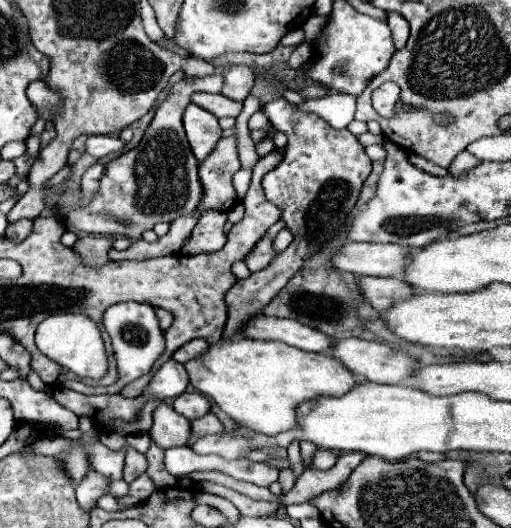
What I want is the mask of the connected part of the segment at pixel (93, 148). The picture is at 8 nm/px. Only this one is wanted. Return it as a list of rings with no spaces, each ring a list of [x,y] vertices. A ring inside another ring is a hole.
[[[90,136],[86,140],[86,152],[94,158],[102,158],[108,156],[110,152],[118,152],[122,150],[124,142],[116,136]]]

